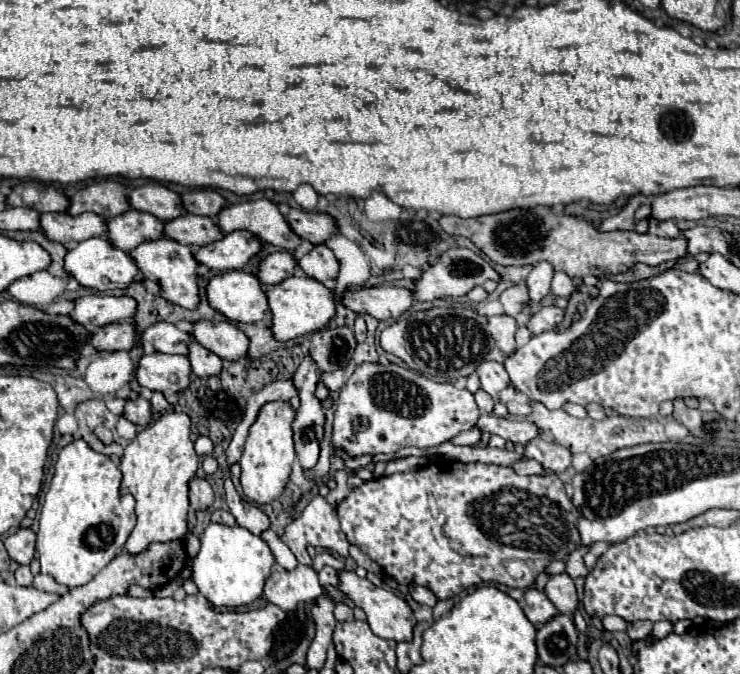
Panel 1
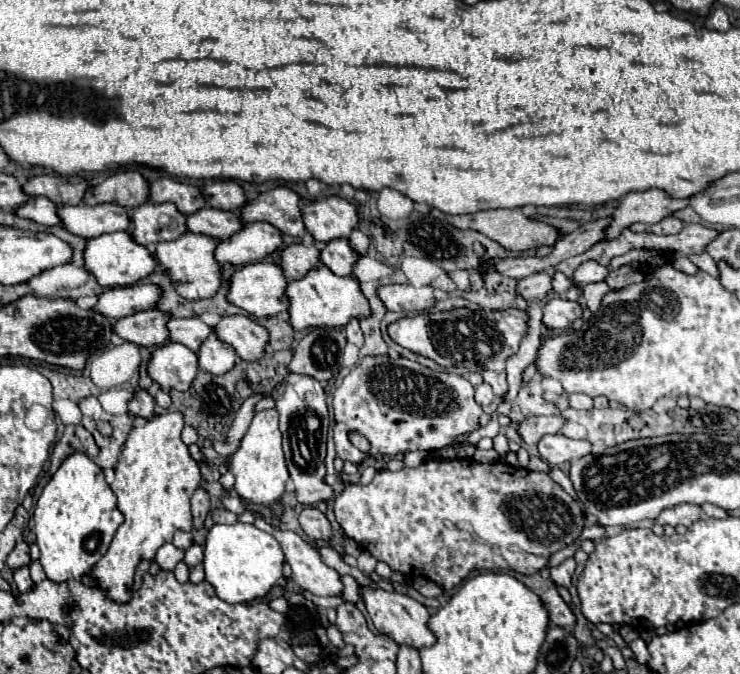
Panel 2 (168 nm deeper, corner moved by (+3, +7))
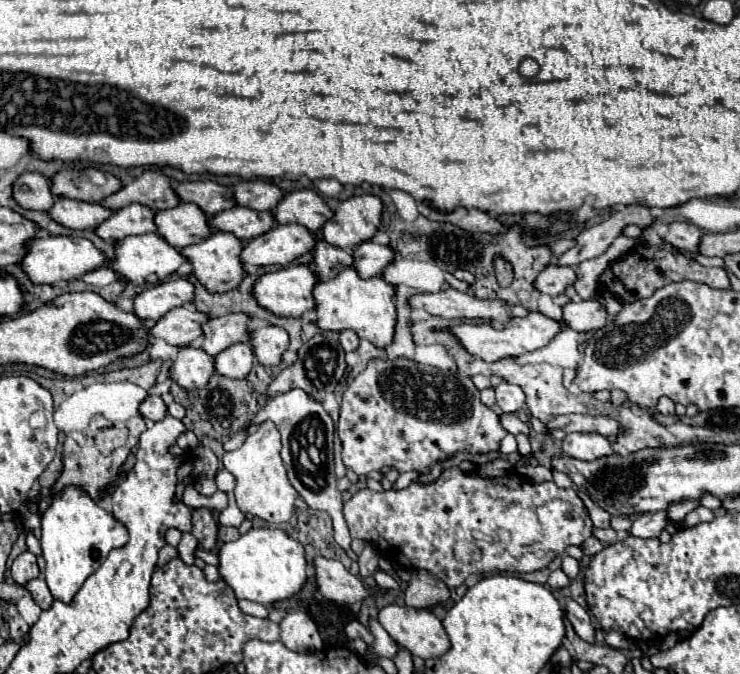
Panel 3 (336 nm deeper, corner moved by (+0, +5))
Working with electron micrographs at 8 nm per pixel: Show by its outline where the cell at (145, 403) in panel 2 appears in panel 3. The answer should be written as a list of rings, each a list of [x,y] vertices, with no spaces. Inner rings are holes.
[[[148,395],[144,399],[144,403],[140,405],[140,415],[150,421],[162,421],[168,413],[166,413],[164,401],[158,395]]]

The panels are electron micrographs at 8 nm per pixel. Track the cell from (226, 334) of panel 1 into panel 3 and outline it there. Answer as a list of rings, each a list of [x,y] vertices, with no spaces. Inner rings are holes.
[[[274,325],[256,327],[250,331],[250,345],[260,365],[278,365],[288,347],[288,333]]]

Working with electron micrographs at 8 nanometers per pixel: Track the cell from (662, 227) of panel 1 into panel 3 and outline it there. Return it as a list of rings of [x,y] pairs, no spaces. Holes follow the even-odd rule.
[[[674,221],[668,225],[668,233],[664,235],[664,241],[674,245],[674,247],[680,247],[680,249],[688,249],[688,251],[696,251],[696,245],[698,245],[698,239],[700,239],[700,229],[692,223],[680,223],[680,221]]]

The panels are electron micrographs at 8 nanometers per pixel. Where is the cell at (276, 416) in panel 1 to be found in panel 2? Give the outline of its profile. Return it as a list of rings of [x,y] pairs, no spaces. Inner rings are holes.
[[[261,411],[253,417],[245,437],[241,439],[239,449],[231,455],[229,471],[235,475],[235,491],[237,495],[251,505],[271,505],[281,499],[285,493],[285,483],[289,473],[285,469],[285,457],[281,449],[281,431],[277,425],[277,411]]]

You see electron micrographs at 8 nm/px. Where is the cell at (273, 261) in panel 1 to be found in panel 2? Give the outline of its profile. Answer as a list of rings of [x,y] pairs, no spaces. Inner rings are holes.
[[[301,243],[285,247],[283,255],[281,255],[281,267],[285,269],[285,277],[289,281],[305,277],[311,269],[315,269],[321,263],[319,253],[321,253],[321,249],[315,243],[309,247],[305,247]]]

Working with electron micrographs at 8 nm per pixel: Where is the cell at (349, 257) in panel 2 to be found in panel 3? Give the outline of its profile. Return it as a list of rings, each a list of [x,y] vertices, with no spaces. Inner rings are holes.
[[[364,241],[356,245],[352,257],[354,257],[354,263],[352,263],[354,271],[362,279],[368,279],[382,273],[382,269],[392,261],[394,251],[388,245],[376,245],[372,241]]]

